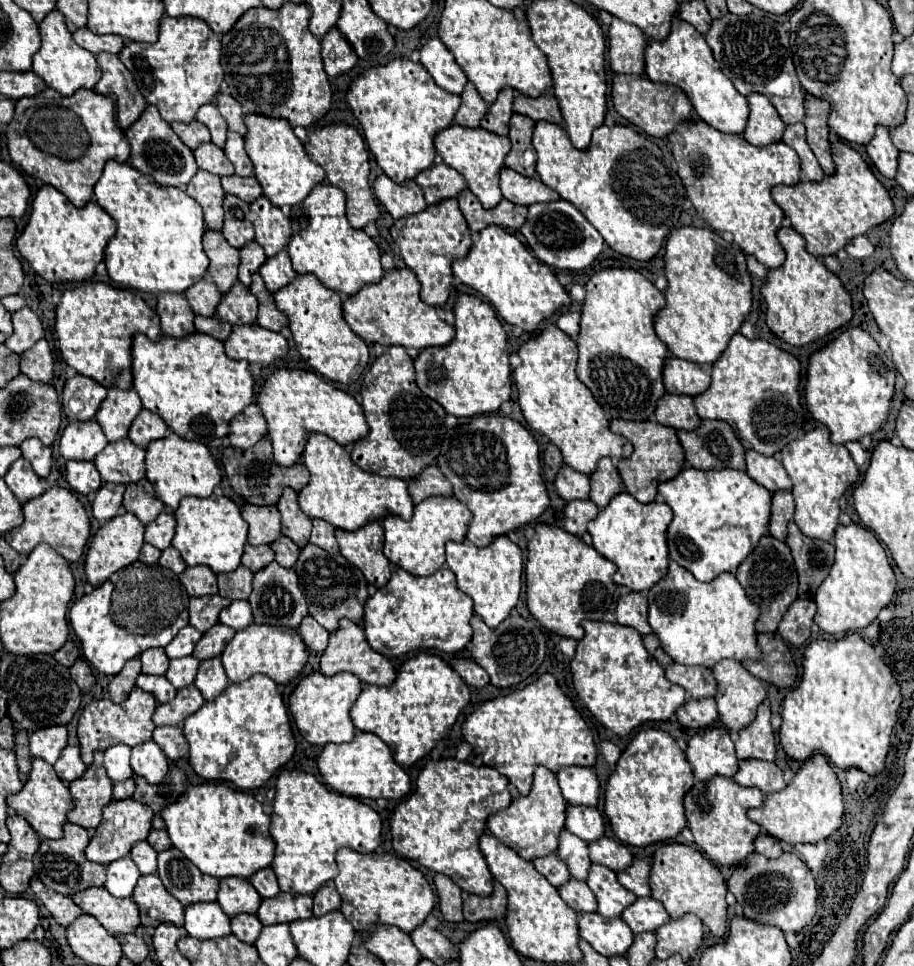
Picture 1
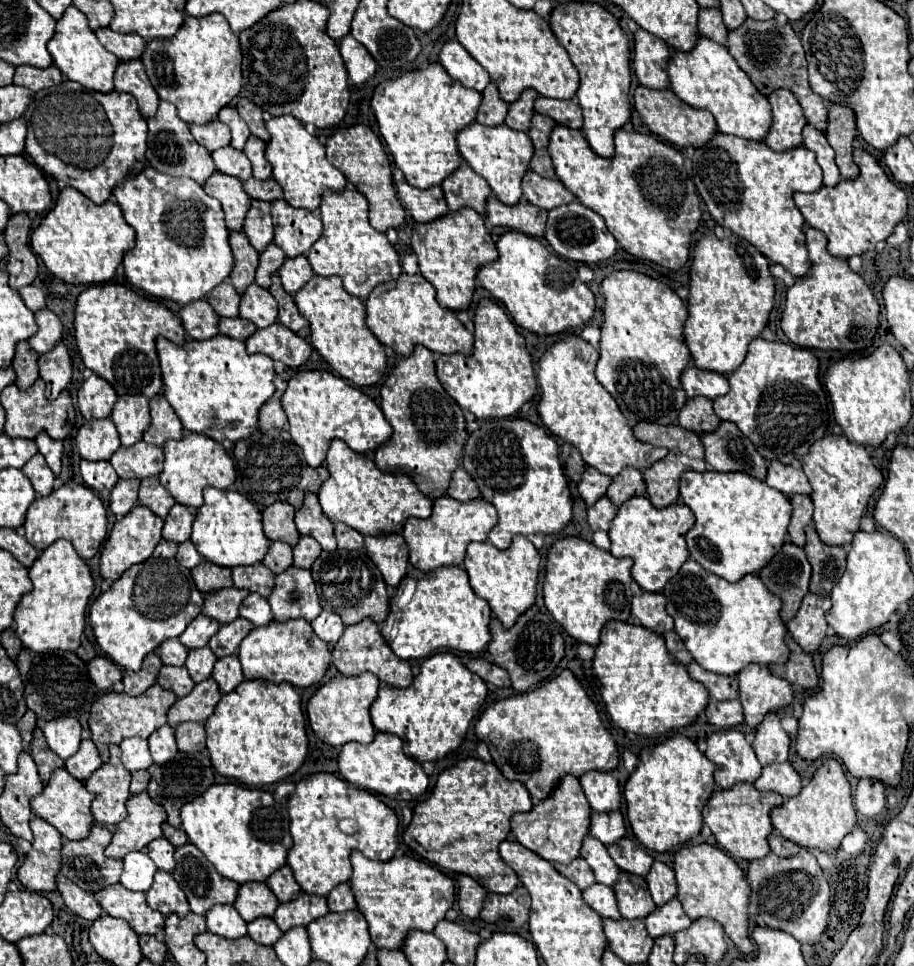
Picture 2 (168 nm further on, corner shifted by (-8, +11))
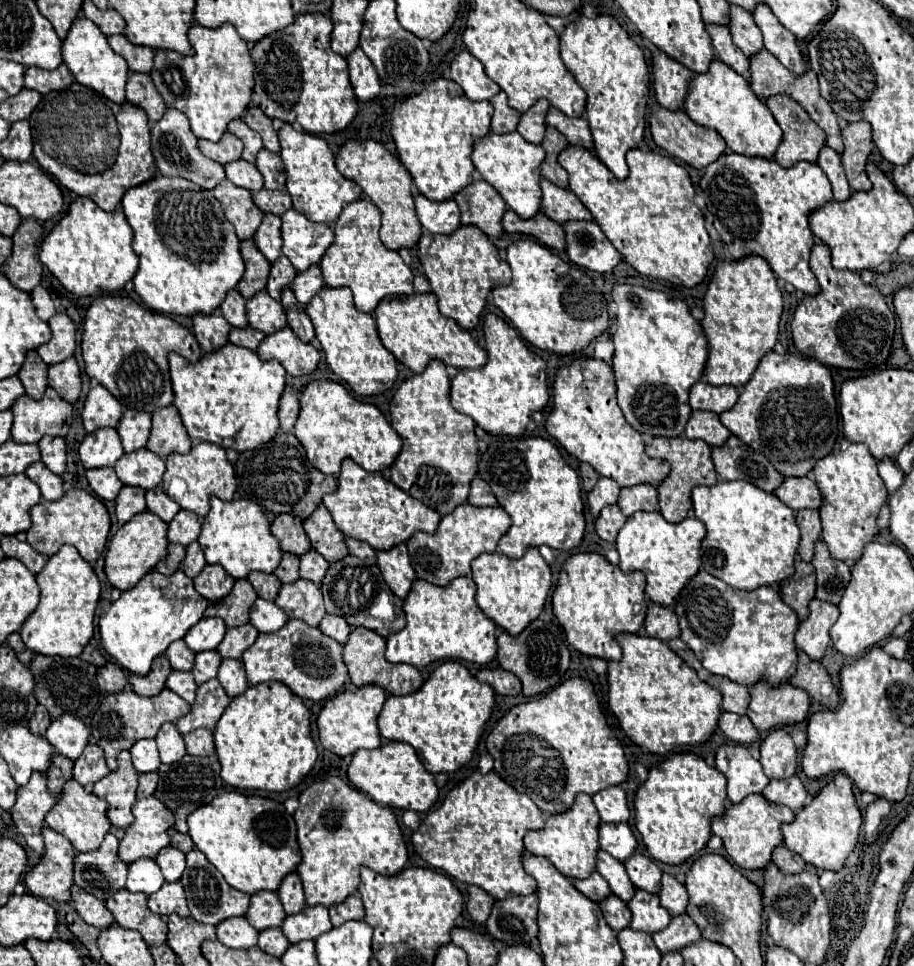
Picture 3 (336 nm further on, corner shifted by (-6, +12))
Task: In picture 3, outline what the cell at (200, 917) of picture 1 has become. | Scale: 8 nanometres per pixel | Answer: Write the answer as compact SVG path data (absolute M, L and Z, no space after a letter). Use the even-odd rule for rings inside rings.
M231 917L223 923L215 925L217 939L231 947L231 949L247 949L251 945L257 945L257 931L247 923L245 917Z

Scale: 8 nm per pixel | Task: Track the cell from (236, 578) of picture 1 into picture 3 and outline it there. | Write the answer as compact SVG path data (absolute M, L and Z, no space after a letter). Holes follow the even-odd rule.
M251 571L247 575L247 581L253 585L253 589L261 599L269 599L269 601L275 599L281 587L281 581L273 573L263 573L263 571Z

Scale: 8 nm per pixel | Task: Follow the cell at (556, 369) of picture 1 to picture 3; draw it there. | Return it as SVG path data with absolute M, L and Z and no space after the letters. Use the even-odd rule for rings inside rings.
M577 357L569 365L561 365L553 381L553 409L545 429L579 461L587 461L599 475L611 477L621 487L639 483L661 483L669 465L659 459L645 459L645 441L631 425L625 423L617 399L611 367L595 357Z

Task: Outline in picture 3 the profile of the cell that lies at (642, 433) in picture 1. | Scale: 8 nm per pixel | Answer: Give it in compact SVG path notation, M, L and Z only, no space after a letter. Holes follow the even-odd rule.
M653 437L651 443L645 445L645 453L651 457L659 457L671 465L669 475L657 485L659 491L659 511L669 523L679 523L689 515L691 509L691 489L695 485L715 485L717 475L711 461L711 447L703 441L691 441L687 437Z

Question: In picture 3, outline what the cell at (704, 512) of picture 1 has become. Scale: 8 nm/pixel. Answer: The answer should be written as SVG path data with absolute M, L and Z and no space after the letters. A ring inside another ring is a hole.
M719 481L717 485L713 487L705 487L705 485L695 485L695 489L691 491L691 501L693 501L693 515L705 523L707 527L707 533L701 541L701 567L709 573L709 575L715 575L717 579L725 581L727 585L735 587L735 589L743 589L743 591L749 591L749 589L757 589L761 585L777 585L781 583L783 579L787 579L791 575L791 571L795 571L795 553L797 553L797 543L799 543L799 527L795 525L795 511L789 509L783 501L779 501L779 497L775 497L773 493L765 493L761 491L759 487L747 483L747 481Z

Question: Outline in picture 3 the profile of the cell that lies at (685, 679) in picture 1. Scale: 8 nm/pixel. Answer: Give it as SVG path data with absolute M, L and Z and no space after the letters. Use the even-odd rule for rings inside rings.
M707 675L705 679L711 687L719 689L723 695L723 709L731 711L731 713L739 713L745 715L747 711L747 703L749 703L749 687L743 687L727 677L719 677L719 675Z

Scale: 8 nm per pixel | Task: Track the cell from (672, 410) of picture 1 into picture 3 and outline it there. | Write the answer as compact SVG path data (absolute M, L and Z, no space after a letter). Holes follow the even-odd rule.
M691 411L691 417L685 425L687 439L703 439L711 447L723 445L731 433L719 421L719 415L711 411Z

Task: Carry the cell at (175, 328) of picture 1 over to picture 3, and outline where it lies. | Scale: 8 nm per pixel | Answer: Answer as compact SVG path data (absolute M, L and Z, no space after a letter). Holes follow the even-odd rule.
M219 313L193 315L191 319L193 319L193 335L205 353L215 351L227 343L231 325Z

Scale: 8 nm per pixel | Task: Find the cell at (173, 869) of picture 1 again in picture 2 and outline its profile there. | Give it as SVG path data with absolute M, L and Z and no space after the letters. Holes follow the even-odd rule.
M185 844L185 846L177 848L175 860L177 860L177 866L175 866L173 876L175 876L177 884L183 888L185 896L189 900L191 912L203 914L203 912L209 912L209 908L213 908L217 904L235 904L239 884L233 884L233 880L225 880L213 868L213 864L209 864L209 860L205 860L205 856L201 856L201 852L193 844Z

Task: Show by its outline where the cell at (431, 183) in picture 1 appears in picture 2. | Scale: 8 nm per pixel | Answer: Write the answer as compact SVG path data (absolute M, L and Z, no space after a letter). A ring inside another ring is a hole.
M467 164L453 172L445 180L445 184L441 184L441 188L453 212L461 208L473 208L481 216L485 216L485 200L489 200L489 196L493 194L485 178L475 174Z

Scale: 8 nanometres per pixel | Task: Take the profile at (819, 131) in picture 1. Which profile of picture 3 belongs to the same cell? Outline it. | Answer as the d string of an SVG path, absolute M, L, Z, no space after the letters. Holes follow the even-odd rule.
M857 121L853 125L847 123L845 127L841 127L841 139L845 145L845 151L841 153L841 163L851 189L853 191L871 189L871 181L865 175L867 155L873 151L871 125L867 121Z

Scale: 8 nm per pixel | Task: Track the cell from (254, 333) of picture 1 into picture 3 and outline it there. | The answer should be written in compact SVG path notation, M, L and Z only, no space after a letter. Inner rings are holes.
M289 327L265 335L257 347L257 355L263 361L277 359L293 377L311 373L321 359L319 351L311 343L303 343Z

